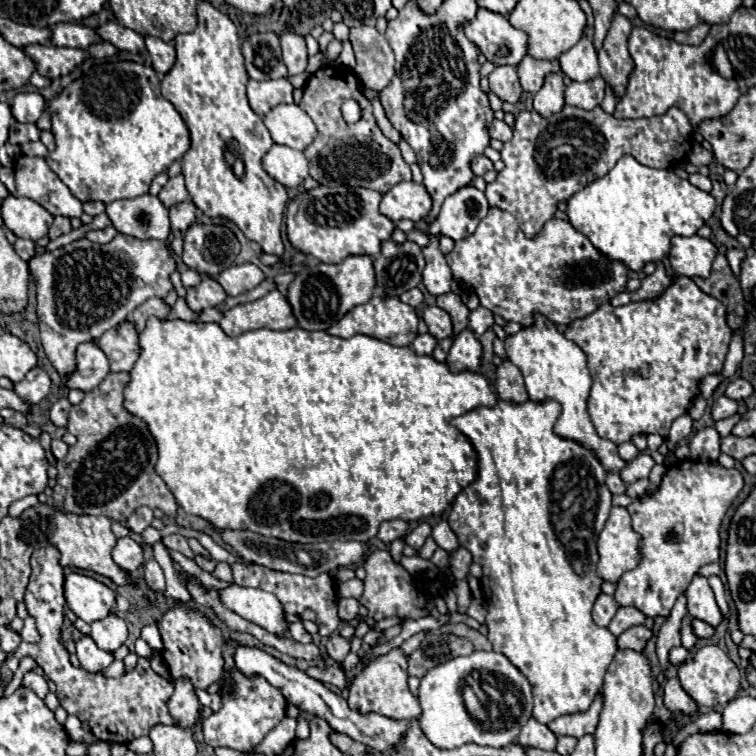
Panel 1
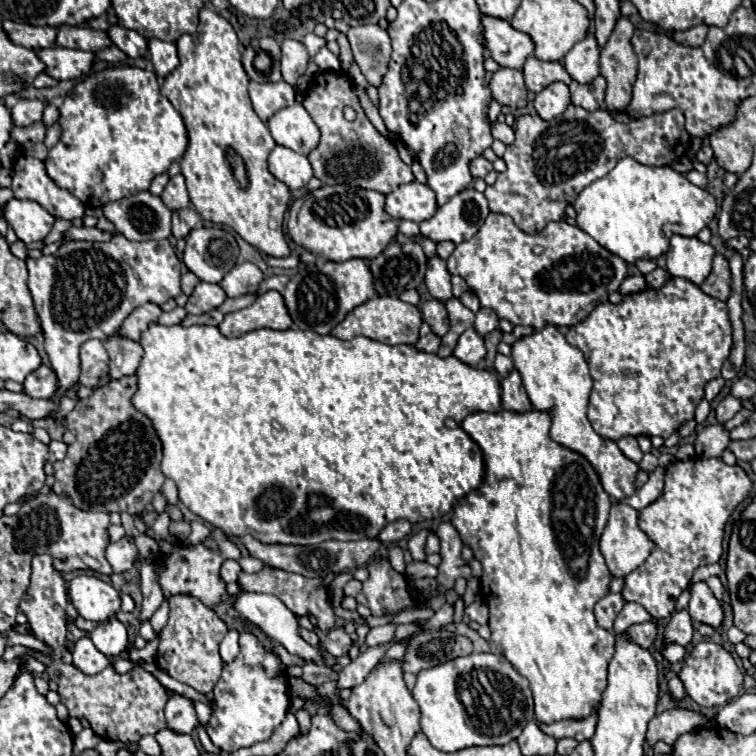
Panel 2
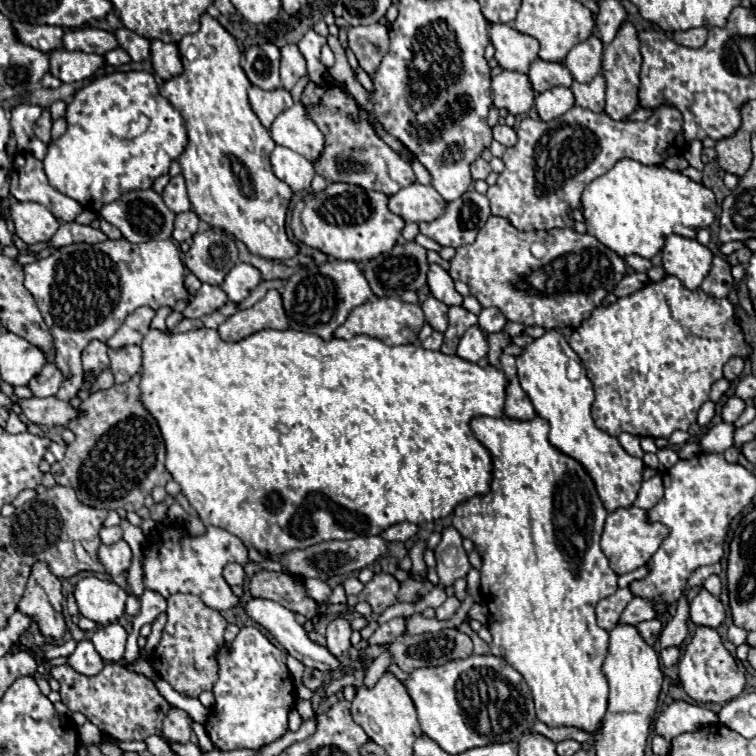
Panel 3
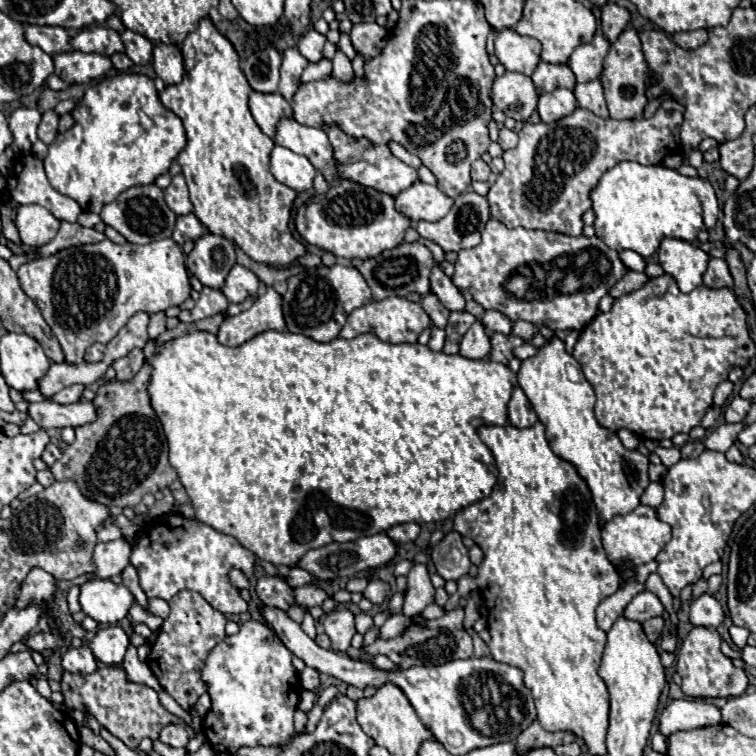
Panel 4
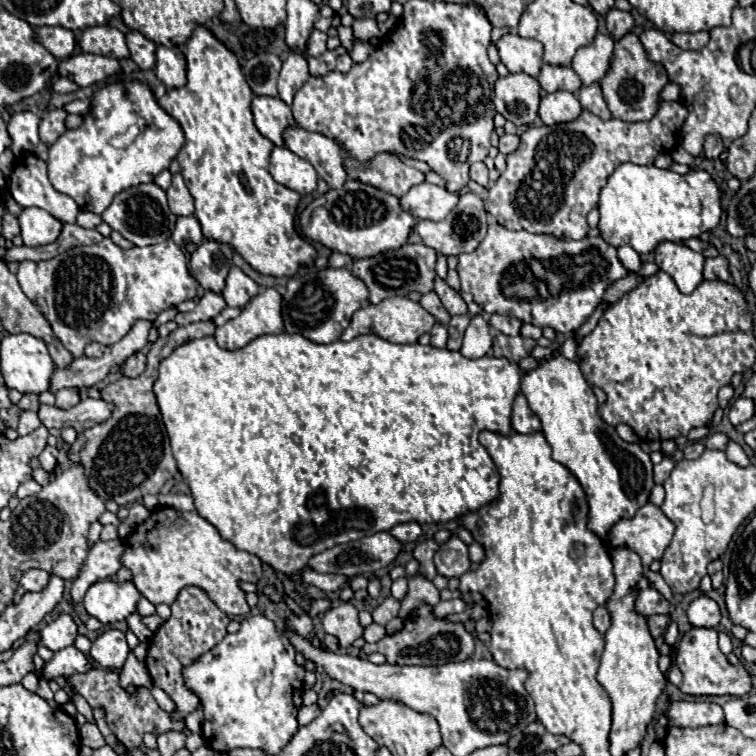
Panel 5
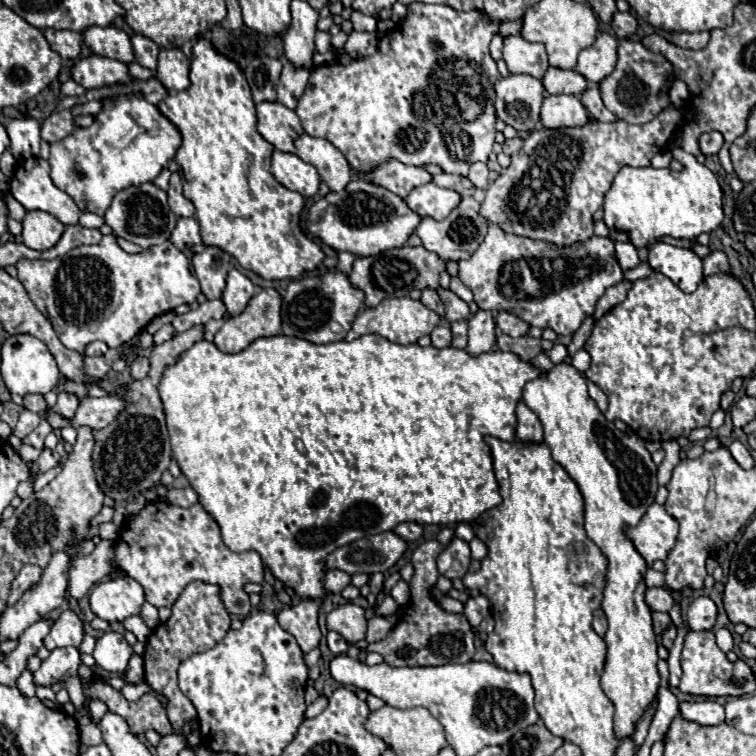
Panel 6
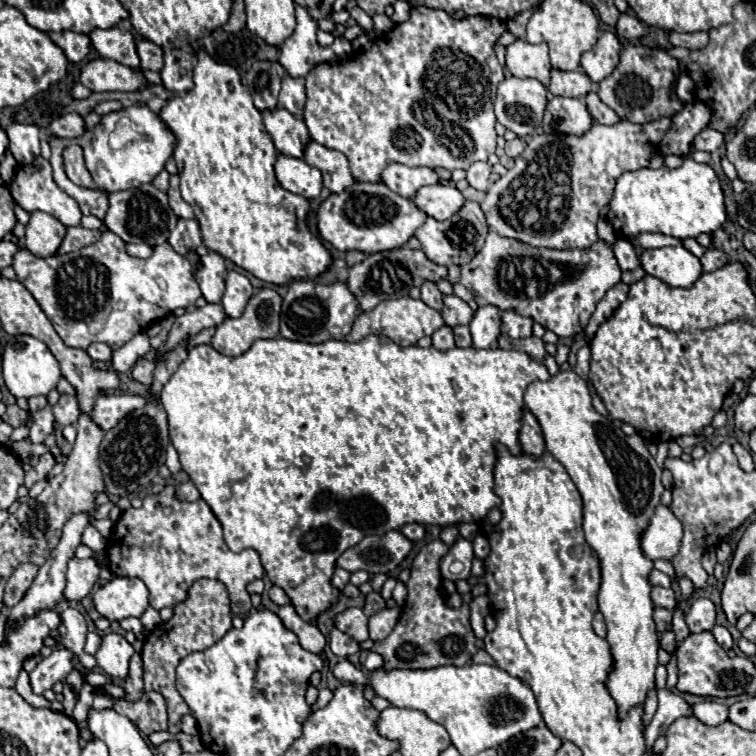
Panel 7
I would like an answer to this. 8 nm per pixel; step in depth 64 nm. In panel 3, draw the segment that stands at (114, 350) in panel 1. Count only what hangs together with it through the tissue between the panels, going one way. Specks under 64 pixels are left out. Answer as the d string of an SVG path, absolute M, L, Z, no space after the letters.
M126 346L122 350L110 350L110 368L116 382L130 380L142 368L142 350L140 346Z

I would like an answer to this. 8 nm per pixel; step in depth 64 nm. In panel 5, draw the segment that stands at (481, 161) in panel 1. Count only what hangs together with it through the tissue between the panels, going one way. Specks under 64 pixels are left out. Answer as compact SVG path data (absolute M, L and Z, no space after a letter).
M474 162L470 166L470 178L482 186L488 186L488 168L484 162Z

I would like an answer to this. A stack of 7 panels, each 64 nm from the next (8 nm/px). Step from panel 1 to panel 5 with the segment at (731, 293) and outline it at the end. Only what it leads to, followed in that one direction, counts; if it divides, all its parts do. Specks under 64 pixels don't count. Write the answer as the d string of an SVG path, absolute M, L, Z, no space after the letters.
M722 254L716 256L716 258L706 258L706 262L704 262L704 278L706 280L730 282L732 276L728 272L728 260Z

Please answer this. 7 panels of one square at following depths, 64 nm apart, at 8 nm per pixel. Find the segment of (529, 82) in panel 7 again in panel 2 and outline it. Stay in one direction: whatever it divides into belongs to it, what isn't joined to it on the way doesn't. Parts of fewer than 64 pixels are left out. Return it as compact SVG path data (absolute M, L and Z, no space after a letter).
M500 68L494 72L490 80L490 90L492 98L500 106L510 106L510 108L524 108L528 104L528 88L524 84L524 76L518 70L510 68Z

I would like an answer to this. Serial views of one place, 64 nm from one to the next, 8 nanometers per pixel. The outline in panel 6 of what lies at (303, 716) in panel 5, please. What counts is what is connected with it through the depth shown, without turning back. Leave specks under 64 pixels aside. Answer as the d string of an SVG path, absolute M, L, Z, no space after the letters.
M320 694L318 700L312 702L312 704L306 708L306 718L314 718L314 716L318 716L326 706L328 706L328 698L326 698L324 694Z

